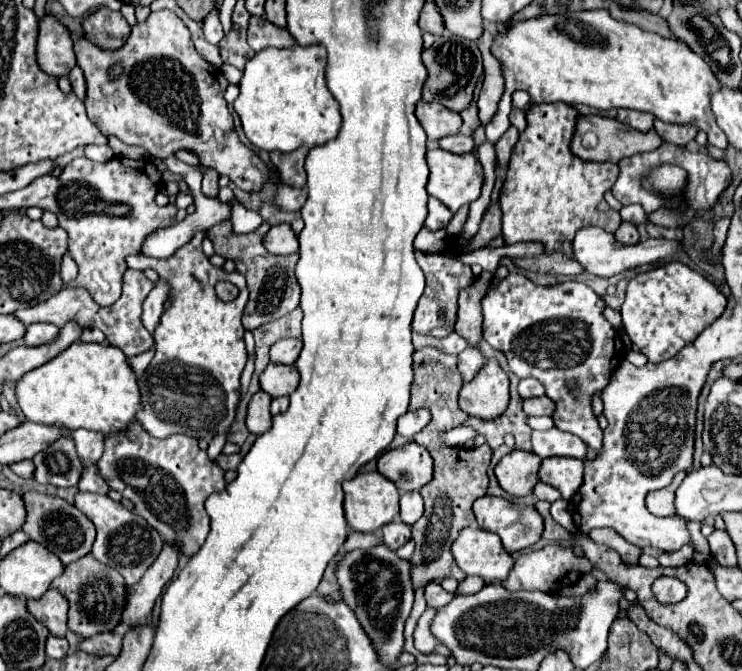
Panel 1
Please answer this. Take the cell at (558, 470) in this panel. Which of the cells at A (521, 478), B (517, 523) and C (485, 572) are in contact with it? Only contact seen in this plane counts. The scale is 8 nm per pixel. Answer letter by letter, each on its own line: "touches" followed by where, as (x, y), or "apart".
A: touches (539, 469)
B: apart
C: apart

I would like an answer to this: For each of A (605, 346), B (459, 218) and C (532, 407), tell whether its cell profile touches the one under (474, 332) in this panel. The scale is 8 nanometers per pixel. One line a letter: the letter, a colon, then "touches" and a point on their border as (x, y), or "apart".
A: touches (481, 312)
B: apart
C: apart

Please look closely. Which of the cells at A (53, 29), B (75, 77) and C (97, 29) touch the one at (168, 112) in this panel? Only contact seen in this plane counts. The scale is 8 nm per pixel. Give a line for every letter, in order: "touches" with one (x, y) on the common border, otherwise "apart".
A: touches (74, 50)
B: touches (84, 79)
C: touches (104, 48)

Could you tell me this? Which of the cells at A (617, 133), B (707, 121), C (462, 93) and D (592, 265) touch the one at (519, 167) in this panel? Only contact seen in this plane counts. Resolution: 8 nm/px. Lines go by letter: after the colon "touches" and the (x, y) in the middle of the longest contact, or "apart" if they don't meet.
A: touches (582, 158)
B: touches (553, 102)
C: apart
D: touches (588, 226)

